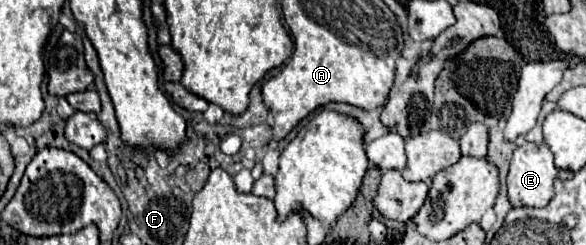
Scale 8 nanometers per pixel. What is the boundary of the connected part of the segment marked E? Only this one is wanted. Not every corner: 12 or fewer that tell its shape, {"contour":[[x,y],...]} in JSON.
{"contour":[[521,141],[511,157],[513,207],[545,207],[557,169],[545,143]]}

